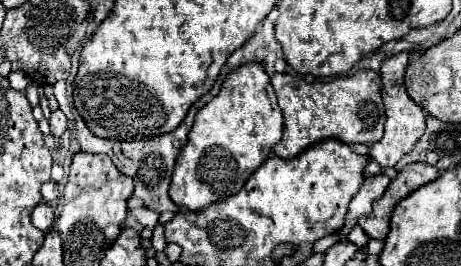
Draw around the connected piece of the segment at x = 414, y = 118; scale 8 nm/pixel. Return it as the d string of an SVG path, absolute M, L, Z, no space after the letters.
M408 51L396 53L388 59L382 61L380 67L380 77L382 77L382 103L386 107L386 123L384 123L384 137L376 143L370 145L370 157L384 169L384 167L394 167L404 155L408 155L414 147L414 143L422 137L424 127L426 127L426 117L420 105L416 105L404 87L404 71L408 65Z

